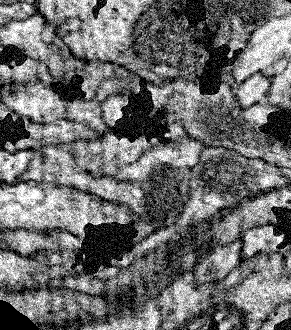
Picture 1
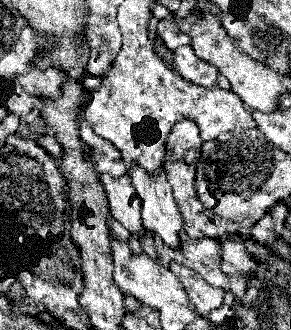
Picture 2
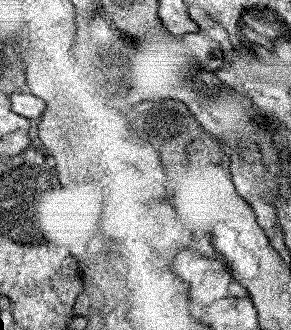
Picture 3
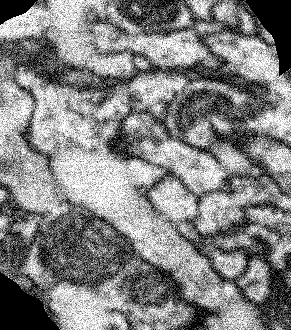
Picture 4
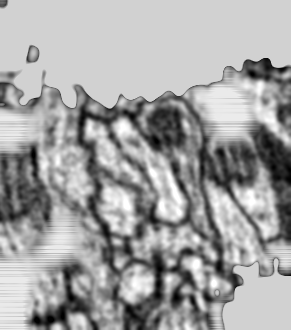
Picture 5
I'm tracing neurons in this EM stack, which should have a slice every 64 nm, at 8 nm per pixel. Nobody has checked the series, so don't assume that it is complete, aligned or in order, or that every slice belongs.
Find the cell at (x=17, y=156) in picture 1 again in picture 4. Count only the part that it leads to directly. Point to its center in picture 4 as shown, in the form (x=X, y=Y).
(x=285, y=223)

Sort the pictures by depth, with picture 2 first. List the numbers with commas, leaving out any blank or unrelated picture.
2, 4, 5, 3, 1

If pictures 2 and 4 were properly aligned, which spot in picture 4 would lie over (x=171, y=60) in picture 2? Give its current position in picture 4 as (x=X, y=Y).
(x=87, y=76)

